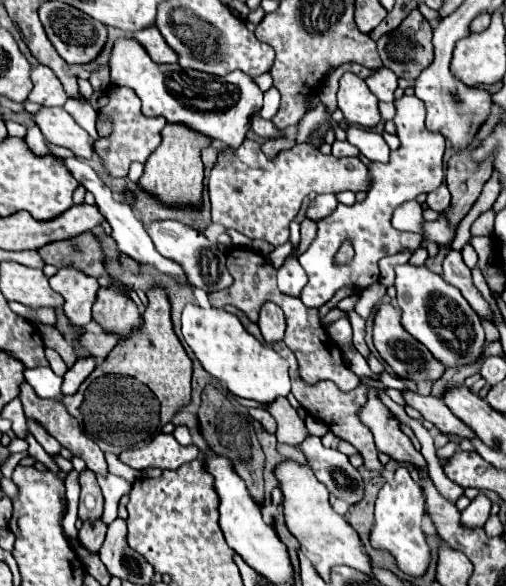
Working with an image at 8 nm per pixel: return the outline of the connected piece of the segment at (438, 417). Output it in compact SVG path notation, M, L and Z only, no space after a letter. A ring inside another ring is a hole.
M402 391L402 397L406 401L406 405L418 409L422 413L424 419L428 419L430 423L434 423L442 433L454 433L454 435L460 435L460 437L474 437L472 429L466 427L448 407L444 401L436 399L436 397L424 397L424 395L418 395L414 391Z

